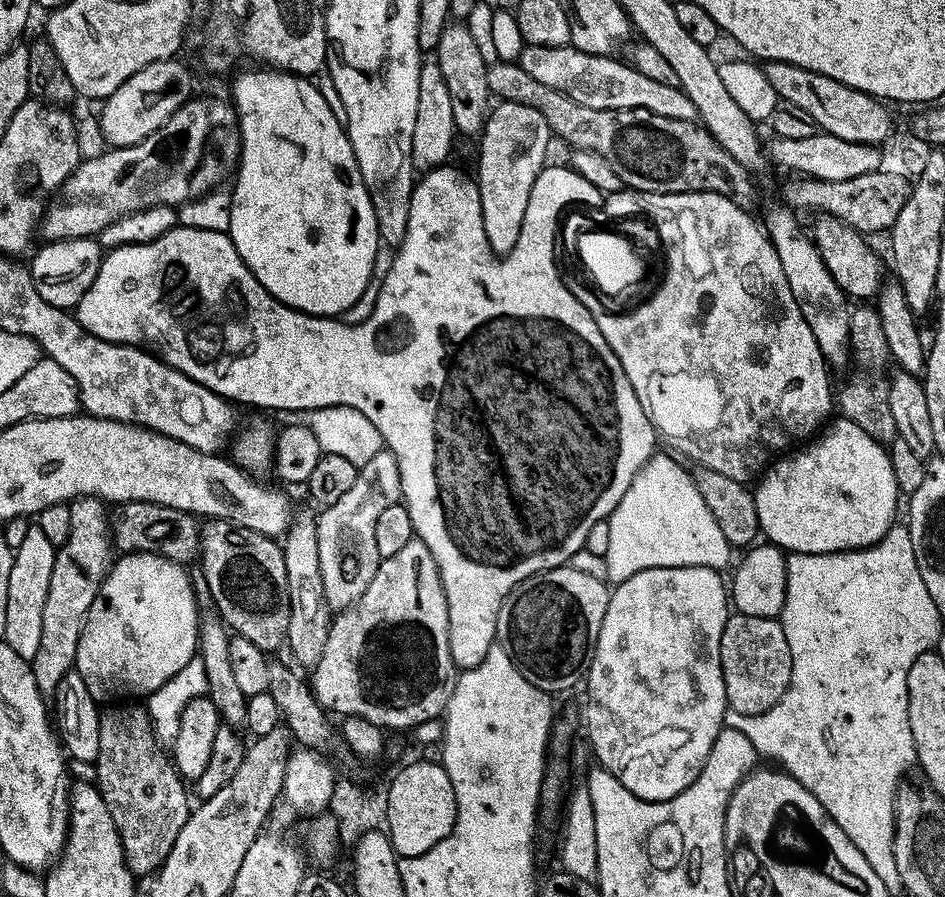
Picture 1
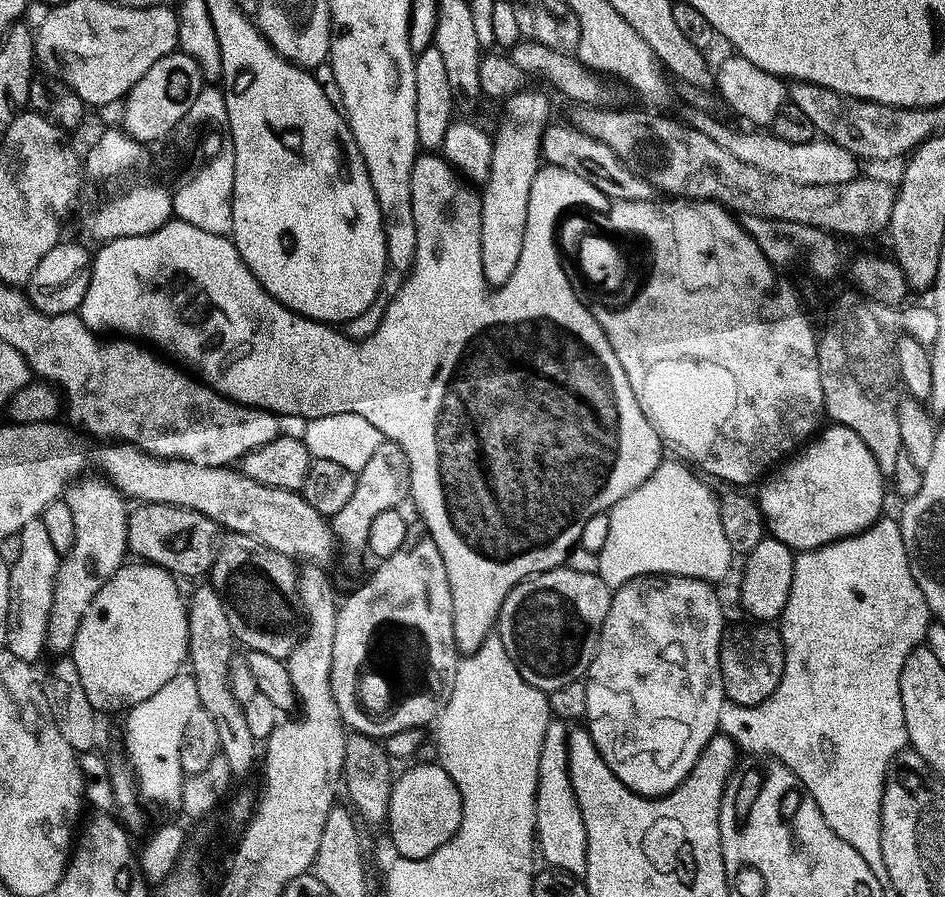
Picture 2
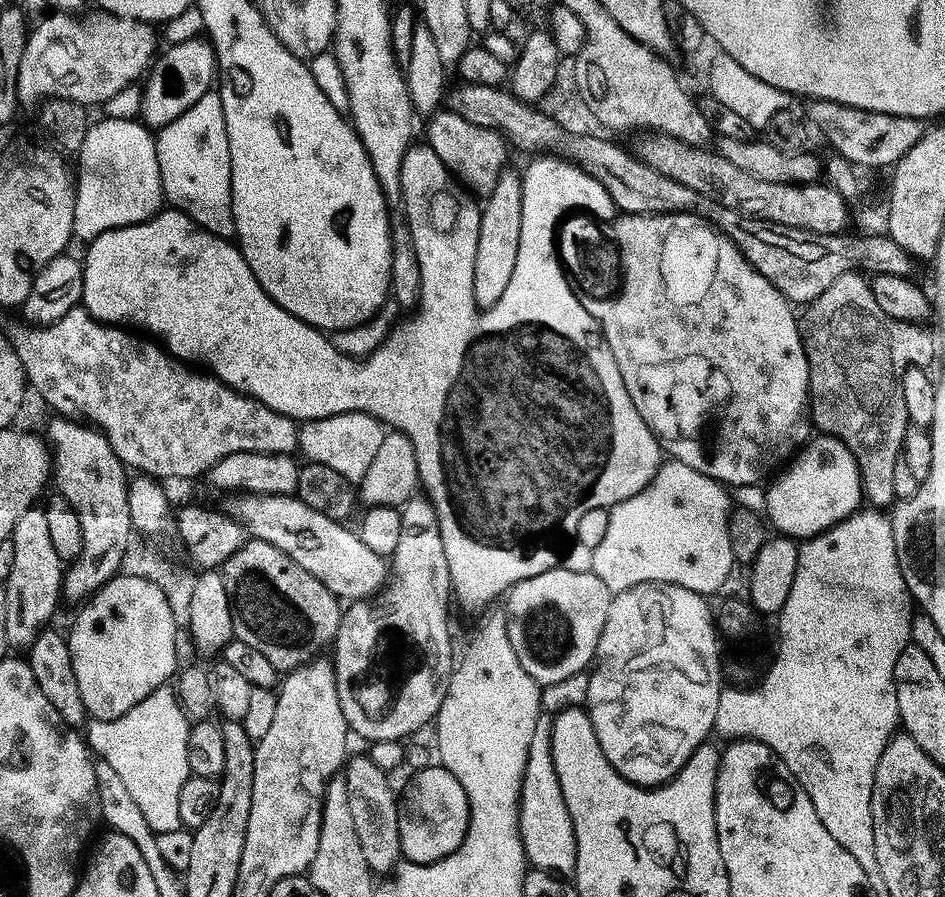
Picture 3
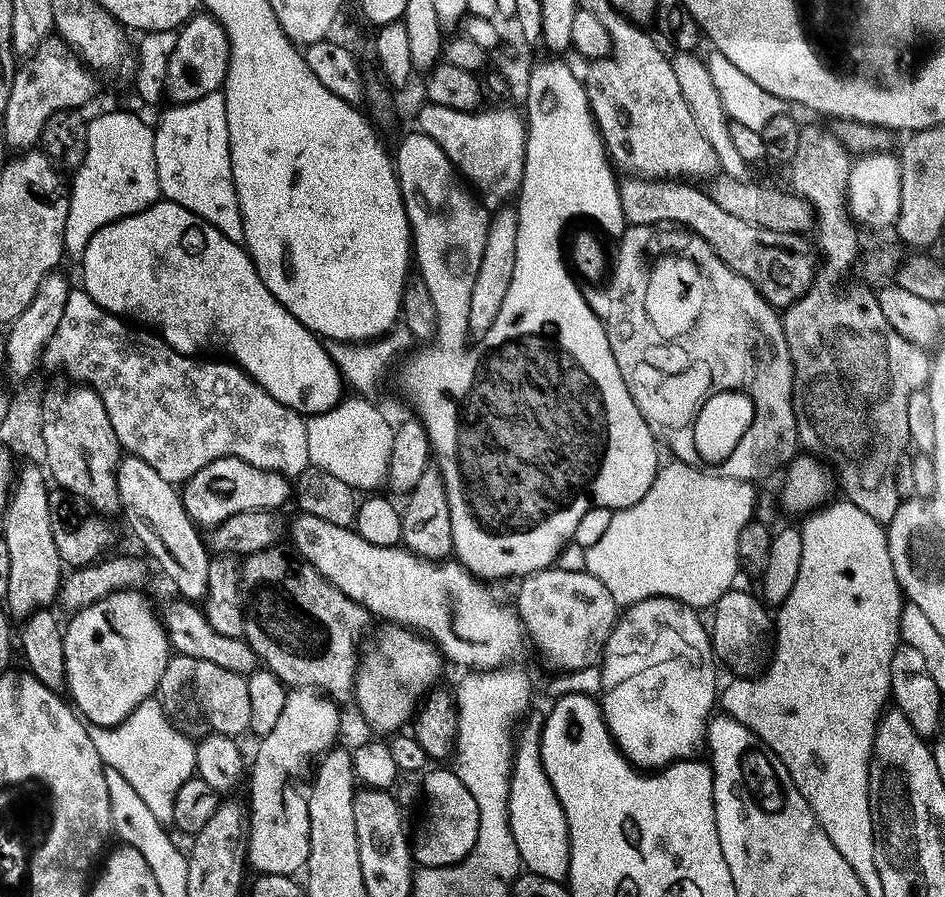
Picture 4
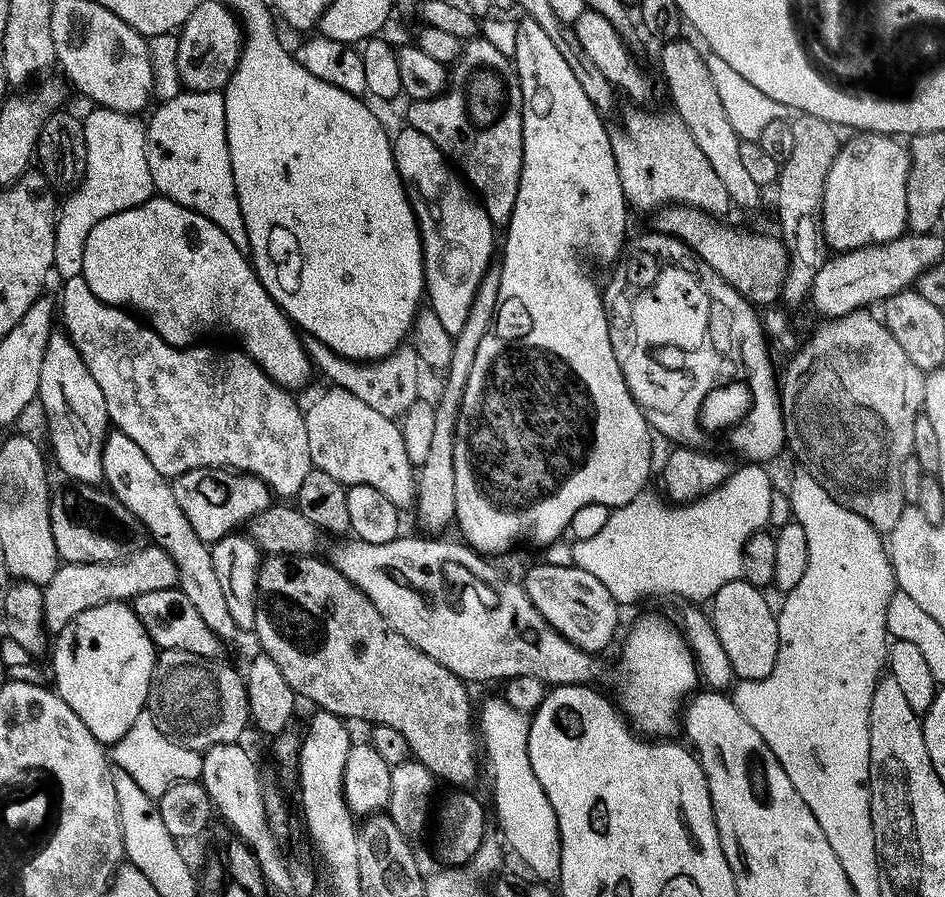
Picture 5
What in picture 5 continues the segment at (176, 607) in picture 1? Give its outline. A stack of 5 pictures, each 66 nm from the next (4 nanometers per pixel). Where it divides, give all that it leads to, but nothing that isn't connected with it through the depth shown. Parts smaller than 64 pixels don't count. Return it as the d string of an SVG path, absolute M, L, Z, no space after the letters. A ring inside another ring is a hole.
M110 601L104 605L94 606L92 609L82 610L64 631L55 637L54 643L50 648L50 656L52 652L52 676L56 679L54 683L54 691L60 695L66 702L66 706L70 706L70 710L74 710L74 714L78 714L78 718L82 718L82 722L86 722L86 730L90 730L90 734L94 734L94 738L99 740L105 746L113 746L130 730L138 718L140 712L145 711L148 703L148 687L150 686L150 678L152 671L156 665L156 657L158 655L157 647L152 643L146 630L143 628L142 622L139 621L138 614L132 608L131 603L121 601Z

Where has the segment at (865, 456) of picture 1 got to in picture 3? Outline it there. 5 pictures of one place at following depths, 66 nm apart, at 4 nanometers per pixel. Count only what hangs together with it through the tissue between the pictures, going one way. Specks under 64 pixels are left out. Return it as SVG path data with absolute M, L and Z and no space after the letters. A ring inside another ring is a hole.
M820 434L809 439L772 482L768 488L767 519L771 527L773 524L777 528L775 531L781 537L795 538L800 542L819 535L859 512L865 499L858 462L837 436Z

